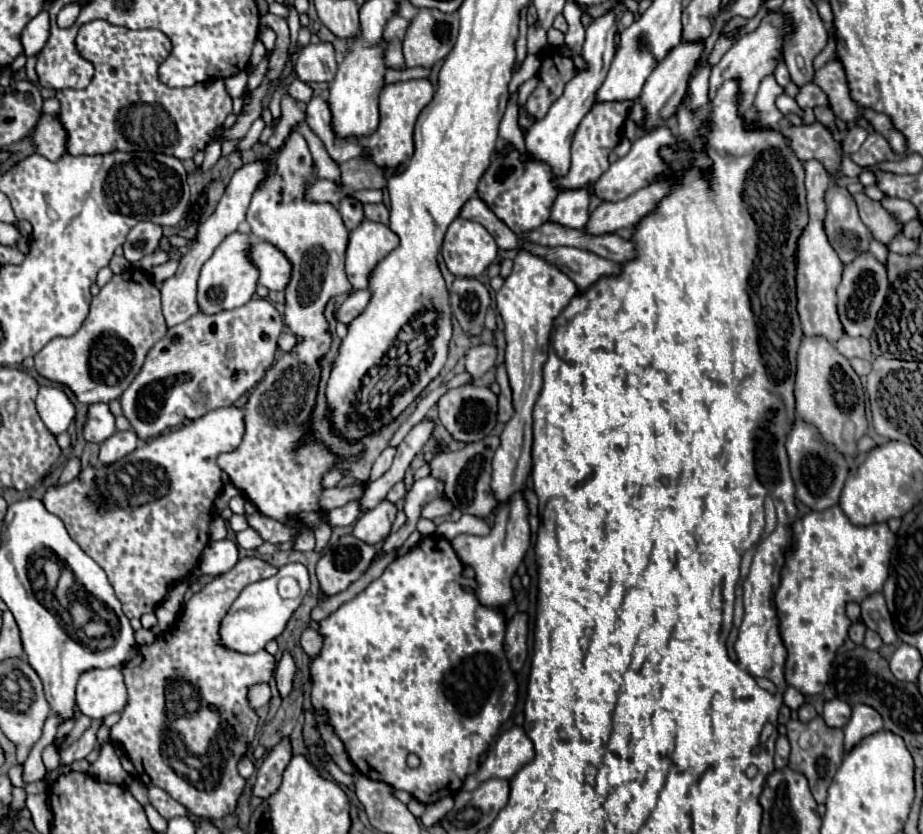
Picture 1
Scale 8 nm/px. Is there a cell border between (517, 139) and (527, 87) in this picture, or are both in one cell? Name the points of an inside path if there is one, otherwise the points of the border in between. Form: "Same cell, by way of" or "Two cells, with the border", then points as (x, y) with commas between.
Two cells, with the border (516, 93), (517, 103), (520, 107)

